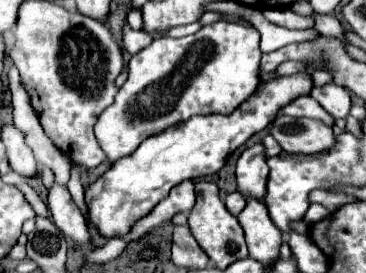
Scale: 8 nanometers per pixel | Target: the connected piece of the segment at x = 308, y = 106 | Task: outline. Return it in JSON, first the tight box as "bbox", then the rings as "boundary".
{"bbox":[280,95,334,123],"boundary":[[[300,95],[294,101],[290,101],[288,105],[284,105],[280,109],[282,115],[292,115],[292,117],[318,117],[324,123],[334,123],[334,119],[330,117],[330,113],[326,113],[310,95]]]}

